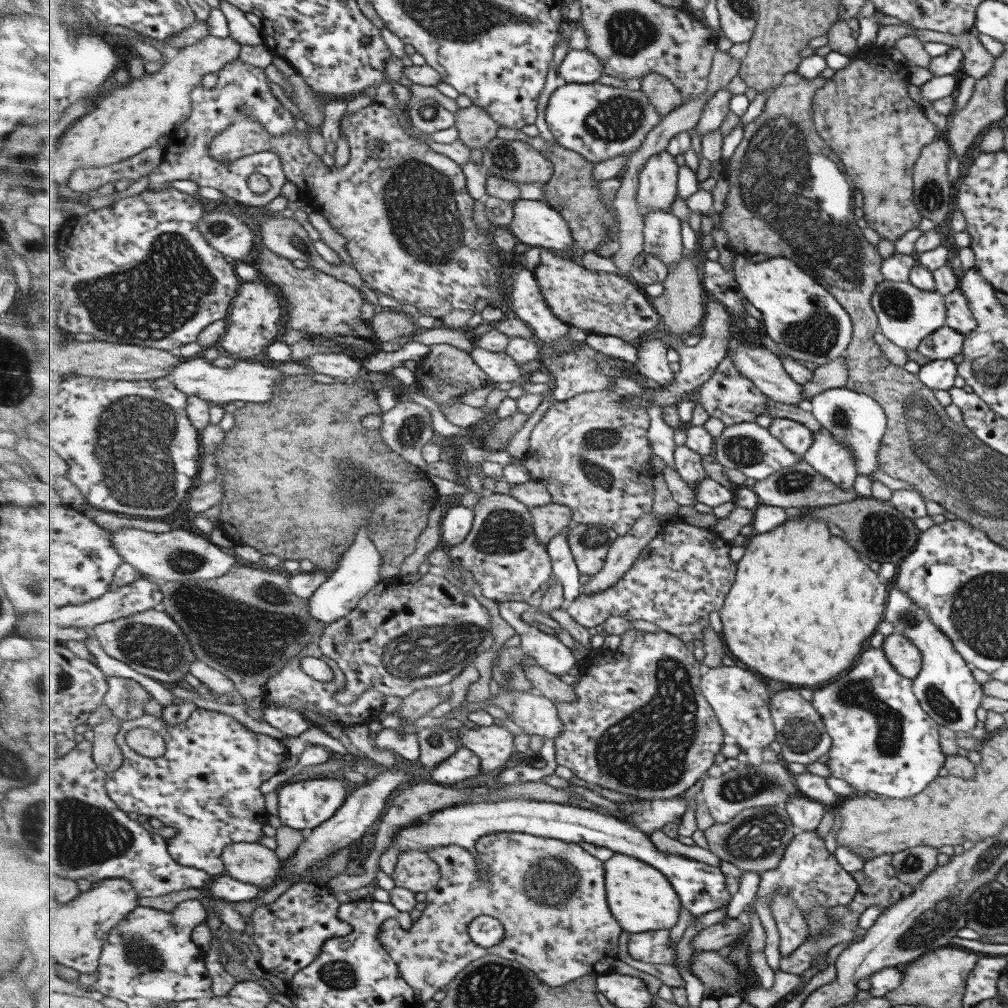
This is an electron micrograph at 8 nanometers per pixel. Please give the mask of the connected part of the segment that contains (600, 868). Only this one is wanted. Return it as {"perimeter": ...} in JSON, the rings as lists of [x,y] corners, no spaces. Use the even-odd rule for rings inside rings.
{"perimeter":[[[524,832],[491,833],[479,839],[475,848],[492,872],[490,881],[479,877],[475,856],[468,848],[459,845],[428,848],[441,868],[442,879],[437,888],[427,893],[422,915],[409,930],[398,926],[395,919],[389,919],[379,934],[379,941],[383,942],[383,947],[391,954],[421,1003],[431,1000],[441,986],[447,987],[471,962],[486,955],[519,962],[551,987],[563,987],[586,975],[613,972],[613,964],[620,958],[619,942],[625,932],[610,907],[606,891],[606,864],[603,861],[577,843]],[[483,915],[494,916],[505,926],[505,939],[501,944],[483,948],[471,939],[471,922]]]}

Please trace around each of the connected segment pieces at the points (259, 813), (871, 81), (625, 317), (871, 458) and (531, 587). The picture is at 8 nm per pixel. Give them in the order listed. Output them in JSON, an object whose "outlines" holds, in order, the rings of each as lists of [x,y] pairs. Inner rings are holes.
{"outlines":[[[[196,708],[184,723],[174,726],[161,717],[145,713],[145,716],[122,723],[115,742],[121,748],[125,762],[117,770],[106,772],[105,788],[109,798],[125,812],[139,814],[140,819],[155,817],[166,826],[176,828],[178,833],[168,839],[168,844],[170,855],[179,864],[204,870],[211,875],[225,875],[226,865],[221,854],[226,846],[259,842],[265,836],[263,828],[269,824],[269,812],[261,793],[261,784],[279,774],[281,762],[289,755],[281,740],[255,734],[227,714]],[[135,728],[150,728],[159,732],[165,740],[167,752],[159,758],[149,758],[133,750],[126,739],[130,730]]],[[[871,46],[865,49],[858,48],[852,56],[852,61],[848,66],[838,70],[833,70],[826,78],[821,88],[814,92],[813,98],[813,121],[815,132],[821,137],[822,140],[827,140],[827,144],[831,144],[831,148],[835,148],[835,156],[839,156],[839,160],[843,160],[843,170],[847,172],[849,180],[853,182],[853,186],[857,189],[862,196],[862,211],[866,222],[866,226],[874,230],[881,239],[890,240],[895,242],[904,232],[916,228],[917,223],[922,217],[915,208],[914,200],[912,199],[912,168],[914,162],[918,159],[920,150],[934,139],[938,137],[937,129],[934,124],[924,116],[924,110],[921,106],[910,100],[907,94],[907,78],[908,78],[908,63],[895,63],[890,59],[890,56],[885,53],[883,47]]],[[[544,247],[541,248],[541,251],[541,261],[533,270],[535,277],[538,278],[543,296],[546,297],[546,301],[555,316],[564,320],[567,324],[581,328],[588,334],[599,333],[601,335],[618,336],[623,340],[637,343],[637,338],[643,332],[655,328],[659,322],[662,322],[662,316],[658,313],[658,309],[645,298],[645,293],[638,283],[630,281],[618,273],[593,273],[584,268],[579,260],[571,261],[571,258],[565,260],[565,258],[549,252]]],[[[843,386],[820,392],[806,403],[806,407],[822,428],[833,435],[832,439],[849,446],[855,460],[855,474],[874,481],[872,473],[880,469],[877,449],[886,427],[886,416],[877,402],[865,394],[847,390],[847,387]]],[[[493,493],[482,497],[473,510],[475,521],[471,533],[463,542],[448,547],[451,560],[465,570],[470,570],[480,585],[482,595],[487,599],[497,603],[529,600],[551,576],[555,575],[547,545],[539,540],[538,534],[533,530],[531,508],[510,494]]]]}

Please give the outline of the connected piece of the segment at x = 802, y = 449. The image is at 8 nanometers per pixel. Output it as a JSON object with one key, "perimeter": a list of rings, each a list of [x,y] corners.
{"perimeter":[[[774,418],[768,426],[771,434],[778,438],[791,452],[803,458],[811,446],[811,432],[807,426],[803,426],[789,418]]]}

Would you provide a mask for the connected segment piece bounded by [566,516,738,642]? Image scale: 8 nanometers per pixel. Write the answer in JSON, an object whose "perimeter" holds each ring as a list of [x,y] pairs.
{"perimeter":[[[674,516],[671,522],[663,525],[658,535],[643,549],[634,565],[624,572],[615,586],[597,594],[581,594],[566,607],[574,619],[587,628],[603,625],[611,617],[623,617],[627,620],[652,622],[660,630],[673,633],[685,642],[702,640],[709,626],[711,612],[717,611],[720,614],[736,580],[738,565],[731,558],[731,547],[731,542],[723,540],[714,530],[687,524],[683,518]]]}

